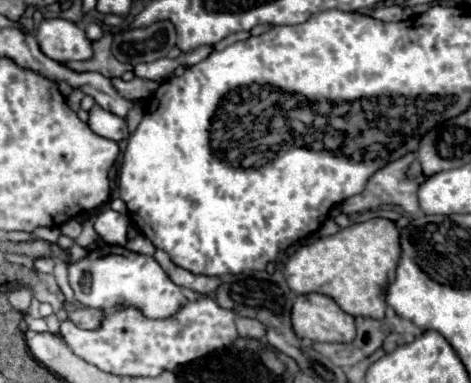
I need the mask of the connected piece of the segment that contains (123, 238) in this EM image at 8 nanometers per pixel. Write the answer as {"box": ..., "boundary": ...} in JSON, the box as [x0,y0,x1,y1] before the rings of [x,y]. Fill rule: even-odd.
{"box":[94,208,128,246],"boundary":[[[110,208],[102,210],[98,216],[96,216],[96,222],[94,222],[94,228],[98,232],[98,236],[108,242],[108,244],[118,244],[118,246],[126,246],[128,242],[128,218],[124,214],[118,214]]]}

